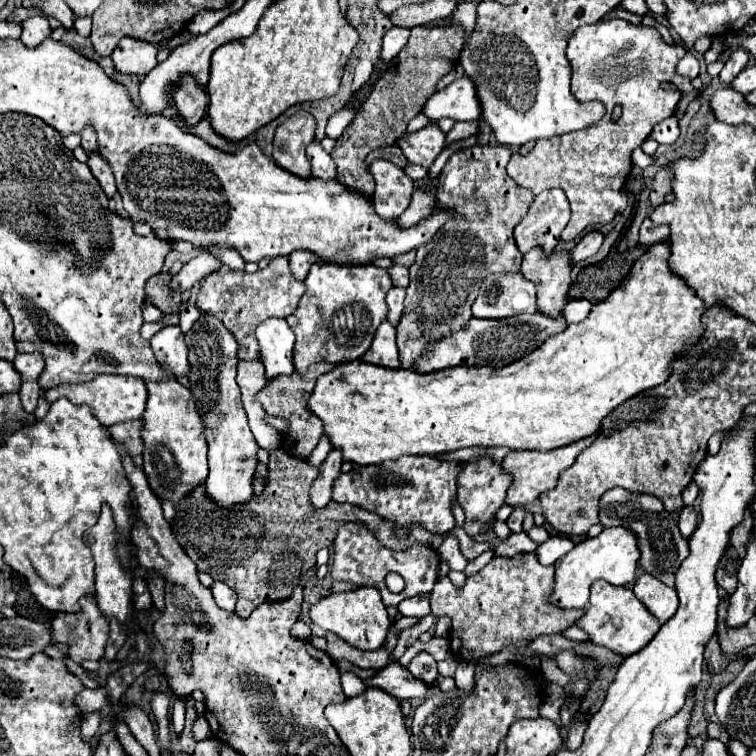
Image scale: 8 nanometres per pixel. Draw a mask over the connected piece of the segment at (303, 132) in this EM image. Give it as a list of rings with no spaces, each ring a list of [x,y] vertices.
[[[306,111],[288,117],[274,135],[272,159],[278,167],[294,173],[296,177],[310,179],[310,163],[306,159],[306,147],[314,141],[314,117]]]

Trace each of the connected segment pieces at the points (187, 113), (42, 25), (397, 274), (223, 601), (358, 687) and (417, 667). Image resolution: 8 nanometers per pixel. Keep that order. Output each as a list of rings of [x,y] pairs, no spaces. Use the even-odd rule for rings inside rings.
[[[182,77],[172,93],[172,103],[178,111],[178,115],[188,123],[196,125],[208,107],[208,93],[204,87],[200,87],[194,77]]]
[[[36,15],[36,17],[30,17],[30,19],[22,21],[22,37],[20,37],[20,41],[26,43],[26,47],[36,47],[50,33],[52,33],[52,29],[48,25],[48,19],[44,15]]]
[[[392,265],[388,269],[388,275],[396,287],[408,287],[408,267],[404,265]]]
[[[216,581],[210,591],[212,591],[214,601],[216,601],[216,605],[218,605],[220,609],[224,609],[224,611],[234,611],[234,605],[236,605],[236,599],[238,599],[238,595],[236,595],[234,589],[230,589],[226,583]]]
[[[342,673],[342,687],[344,687],[344,695],[346,697],[354,697],[358,693],[362,693],[366,689],[366,685],[362,683],[362,679],[354,673]]]
[[[418,653],[418,655],[410,661],[408,671],[410,671],[416,679],[420,679],[420,681],[424,681],[424,683],[428,683],[428,685],[432,685],[432,683],[436,681],[436,677],[438,677],[436,659],[434,659],[432,655],[428,655],[428,653]]]

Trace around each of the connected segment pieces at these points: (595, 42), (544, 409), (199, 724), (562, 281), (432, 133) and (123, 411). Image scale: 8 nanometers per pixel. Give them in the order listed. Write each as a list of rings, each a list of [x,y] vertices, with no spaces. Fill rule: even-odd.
[[[624,19],[596,21],[590,25],[578,27],[574,35],[570,37],[566,55],[572,65],[574,97],[582,103],[592,101],[592,99],[602,101],[606,105],[606,115],[602,117],[602,121],[598,121],[594,127],[588,127],[586,131],[574,131],[570,135],[560,135],[558,139],[538,141],[536,147],[526,157],[520,157],[518,153],[514,153],[508,163],[508,175],[520,187],[530,189],[534,195],[550,187],[560,187],[566,193],[570,201],[572,217],[566,229],[562,231],[562,241],[572,241],[580,237],[584,229],[588,227],[612,223],[612,219],[626,209],[628,197],[624,191],[624,183],[632,169],[632,151],[646,141],[646,137],[650,135],[656,123],[674,115],[680,95],[686,91],[692,91],[692,85],[688,77],[680,77],[676,73],[676,63],[686,55],[686,49],[682,45],[666,45],[654,27],[634,25]]]
[[[658,243],[658,247],[650,247],[642,259],[638,259],[638,263],[634,263],[634,269],[630,271],[630,275],[608,295],[608,299],[604,299],[602,303],[596,303],[590,311],[590,315],[580,321],[580,323],[570,323],[566,325],[566,329],[558,335],[552,335],[550,339],[546,339],[536,351],[524,355],[522,359],[502,367],[502,369],[492,369],[492,367],[448,367],[442,371],[434,371],[434,373],[414,373],[412,369],[386,369],[386,367],[378,367],[378,365],[370,365],[362,359],[358,361],[350,361],[350,363],[342,363],[336,365],[332,371],[324,373],[318,377],[316,387],[306,403],[306,409],[316,415],[318,419],[322,419],[324,423],[324,435],[330,439],[332,449],[338,449],[342,453],[344,461],[350,463],[358,463],[358,465],[376,465],[382,463],[386,459],[398,459],[402,455],[438,455],[438,453],[446,453],[446,451],[456,451],[462,447],[510,447],[510,449],[538,449],[538,451],[550,451],[556,447],[564,447],[572,441],[578,441],[582,437],[594,435],[594,431],[600,429],[600,423],[618,407],[622,405],[626,399],[632,399],[636,395],[640,395],[646,389],[652,389],[660,383],[664,383],[670,375],[670,363],[678,357],[678,353],[686,351],[688,347],[692,347],[692,343],[700,337],[702,333],[702,313],[704,313],[704,303],[702,299],[698,299],[694,295],[694,291],[690,291],[690,287],[686,289],[682,279],[670,275],[668,269],[668,257],[670,257],[670,247],[668,243]]]
[[[198,715],[194,721],[196,721],[196,727],[192,727],[192,735],[194,735],[194,739],[196,739],[196,741],[210,739],[212,731],[210,731],[210,727],[208,727],[206,717],[204,717],[204,715]]]
[[[530,251],[530,255],[524,255],[520,271],[538,287],[538,313],[560,317],[568,303],[568,289],[572,285],[568,251],[552,253],[546,259],[542,259],[538,251]]]
[[[430,123],[416,133],[400,137],[396,145],[402,149],[402,153],[408,157],[410,163],[430,169],[430,165],[446,145],[446,135],[440,131],[436,123]]]
[[[98,375],[92,381],[78,383],[78,385],[58,385],[44,393],[46,401],[56,401],[60,397],[66,397],[74,405],[90,405],[94,415],[100,419],[104,427],[110,427],[112,423],[140,419],[144,405],[146,405],[146,385],[138,377],[130,375]]]

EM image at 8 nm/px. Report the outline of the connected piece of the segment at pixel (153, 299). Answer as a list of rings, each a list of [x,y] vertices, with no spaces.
[[[160,273],[158,277],[154,275],[145,285],[145,301],[156,305],[164,313],[180,313],[180,297],[170,291],[170,275]]]

